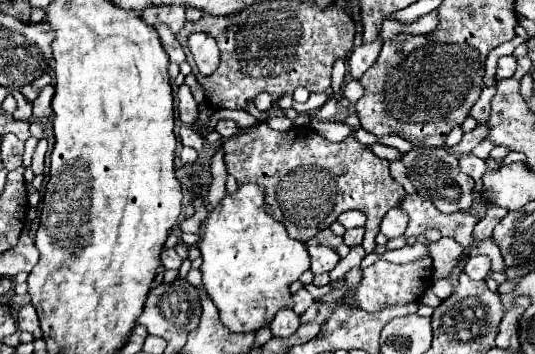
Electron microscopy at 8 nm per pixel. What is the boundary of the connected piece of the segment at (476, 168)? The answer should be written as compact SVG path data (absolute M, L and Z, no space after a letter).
M465 153L465 155L461 155L461 159L459 159L459 167L461 167L463 173L467 173L467 175L473 177L473 181L475 181L475 193L481 193L481 191L483 191L483 181L481 181L481 177L485 175L485 169L487 169L487 167L485 167L485 161Z

